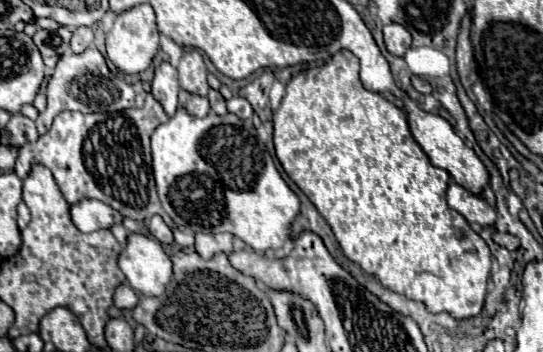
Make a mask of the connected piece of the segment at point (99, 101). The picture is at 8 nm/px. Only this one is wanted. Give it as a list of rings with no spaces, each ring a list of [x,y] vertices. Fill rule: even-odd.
[[[88,47],[84,53],[64,53],[54,67],[54,73],[48,81],[48,107],[44,113],[38,115],[36,125],[40,135],[44,135],[54,117],[66,109],[80,111],[80,113],[106,113],[106,111],[124,111],[134,105],[134,89],[130,83],[120,83],[116,77],[112,77],[106,59],[96,47]]]

